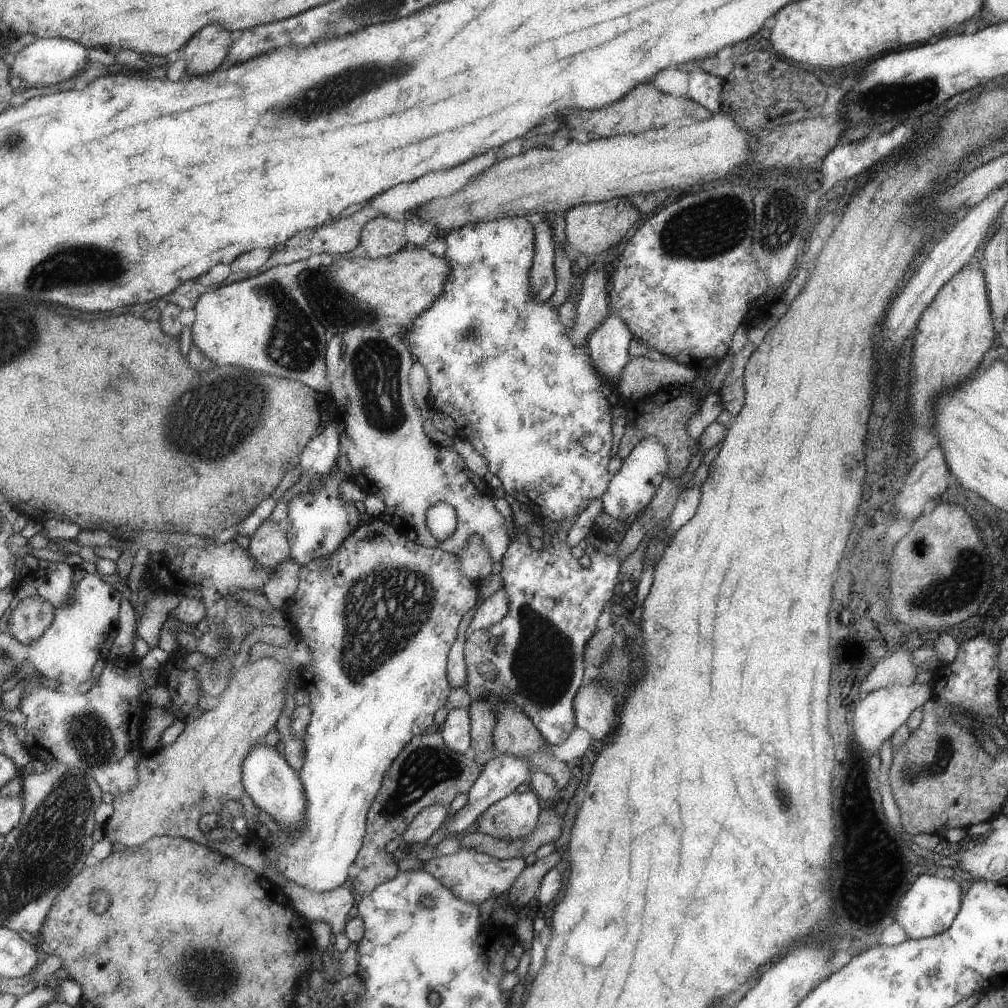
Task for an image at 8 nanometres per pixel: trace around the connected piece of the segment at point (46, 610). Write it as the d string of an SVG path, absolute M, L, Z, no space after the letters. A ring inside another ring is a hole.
M35 595L23 599L9 619L10 633L23 644L39 640L53 624L56 608L45 597Z

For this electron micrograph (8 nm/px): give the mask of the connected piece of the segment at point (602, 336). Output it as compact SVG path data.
M611 314L594 330L585 343L597 376L619 384L622 369L631 357L627 346L633 337L625 321Z

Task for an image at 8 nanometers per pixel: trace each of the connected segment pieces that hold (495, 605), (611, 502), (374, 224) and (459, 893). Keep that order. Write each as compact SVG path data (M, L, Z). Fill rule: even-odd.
M499 588L477 606L471 621L465 628L465 636L477 629L486 629L488 626L494 625L507 614L508 595L502 588Z
M645 437L637 442L632 451L622 458L619 470L608 482L608 488L600 496L602 511L612 519L624 521L629 516L641 512L655 494L659 483L667 476L669 458L664 446L655 437Z
M383 215L374 216L368 220L361 228L360 244L364 247L365 257L382 257L394 253L407 243L405 234L406 222L404 220L390 219Z
M460 847L453 855L437 856L423 863L423 870L440 881L454 895L466 903L478 905L487 898L494 897L500 900L526 867L522 858L497 860L489 855Z

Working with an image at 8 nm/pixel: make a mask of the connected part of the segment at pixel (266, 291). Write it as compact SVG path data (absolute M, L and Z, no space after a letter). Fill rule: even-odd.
M306 259L288 265L275 265L260 274L250 275L248 278L231 282L224 286L211 287L202 292L194 304L194 320L191 325L191 344L209 362L221 366L237 366L249 372L261 373L278 379L299 381L315 392L329 394L330 380L326 367L327 342L323 336L324 325L317 322L316 315L307 296L299 290L297 272L307 268Z

